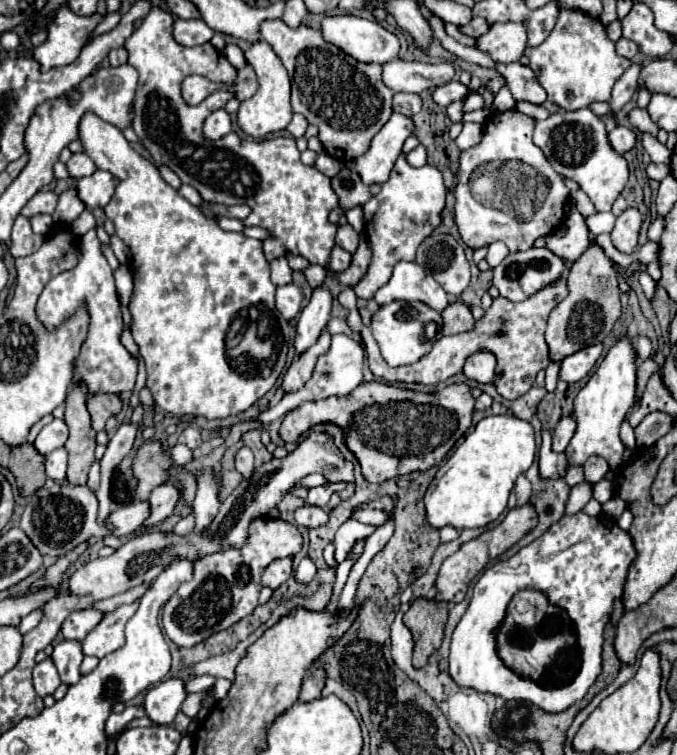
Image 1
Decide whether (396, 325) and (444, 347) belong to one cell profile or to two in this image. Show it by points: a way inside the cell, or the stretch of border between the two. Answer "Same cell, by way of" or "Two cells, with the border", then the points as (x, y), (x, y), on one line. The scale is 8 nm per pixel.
Two cells, with the border (369, 327), (372, 330), (374, 339), (378, 342), (384, 361), (390, 367), (401, 367), (415, 363), (432, 350), (434, 341)

